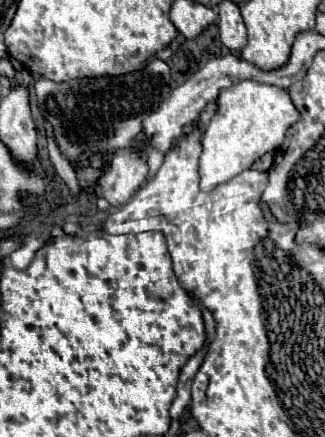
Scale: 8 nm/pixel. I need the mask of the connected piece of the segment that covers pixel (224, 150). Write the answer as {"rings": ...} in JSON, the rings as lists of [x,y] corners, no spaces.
{"rings":[[[251,79],[223,89],[217,97],[217,105],[217,115],[211,119],[203,133],[203,155],[199,167],[203,191],[209,191],[219,183],[233,179],[243,169],[251,167],[261,155],[279,149],[287,129],[301,117],[287,89],[257,83]]]}

